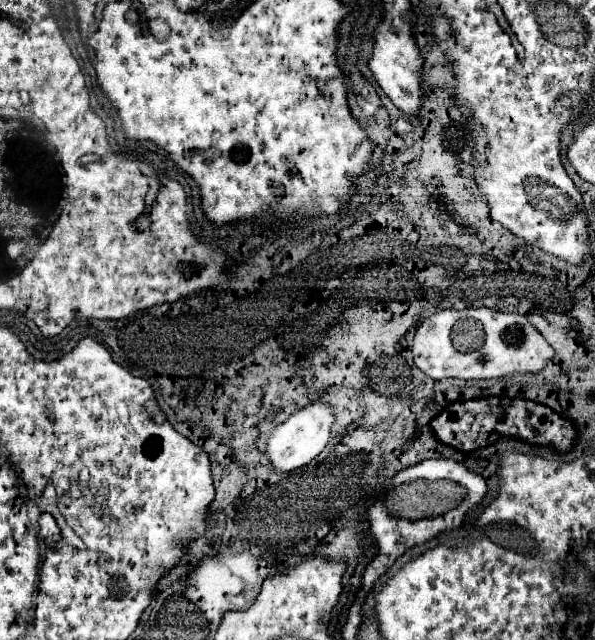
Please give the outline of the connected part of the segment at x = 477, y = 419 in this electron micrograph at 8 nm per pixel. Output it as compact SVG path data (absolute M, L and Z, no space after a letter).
M482 397L470 401L458 401L446 407L440 415L430 421L436 439L462 453L468 453L486 441L486 445L500 437L518 437L536 445L552 445L558 451L568 451L576 441L574 423L546 405L536 405L528 399L506 399L506 397Z

